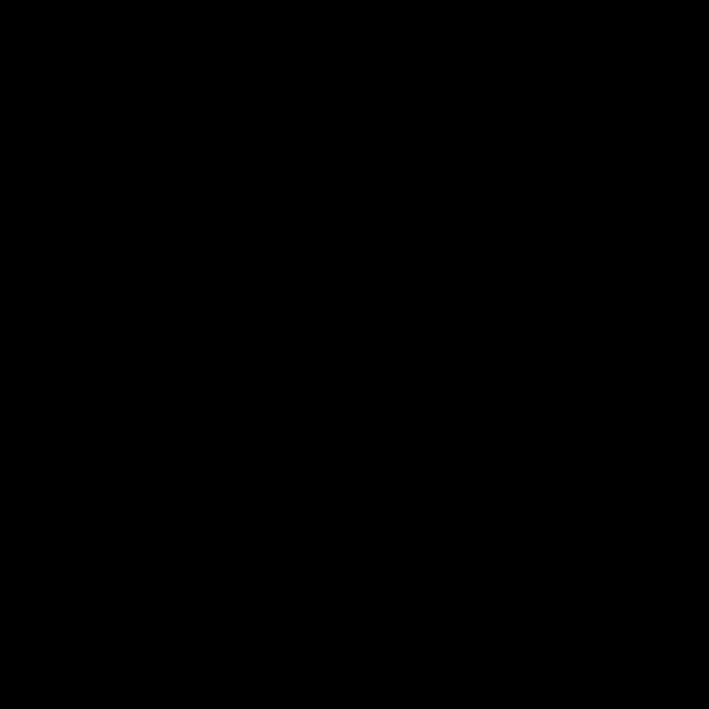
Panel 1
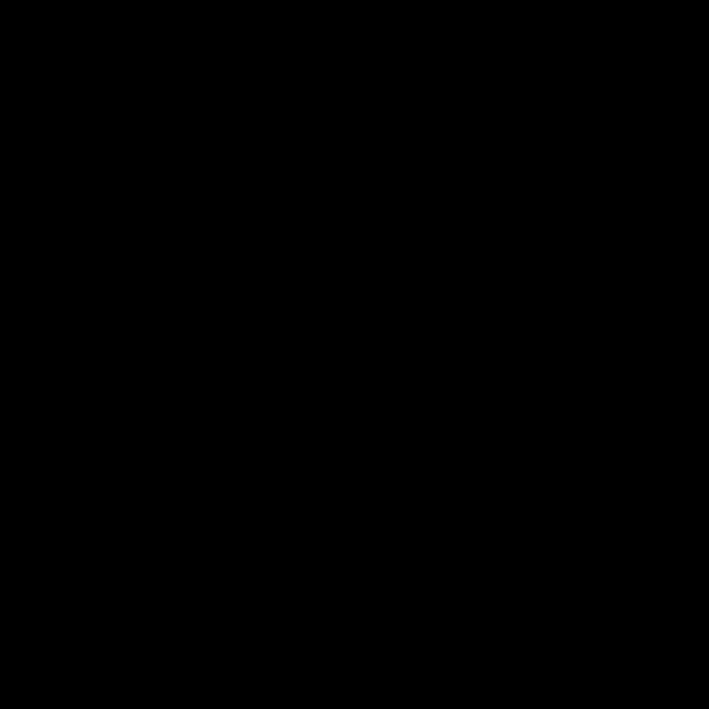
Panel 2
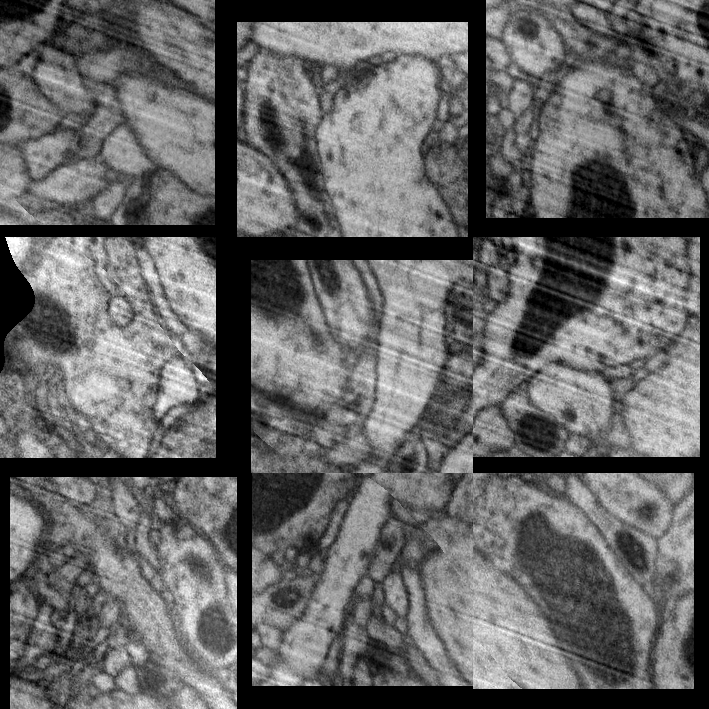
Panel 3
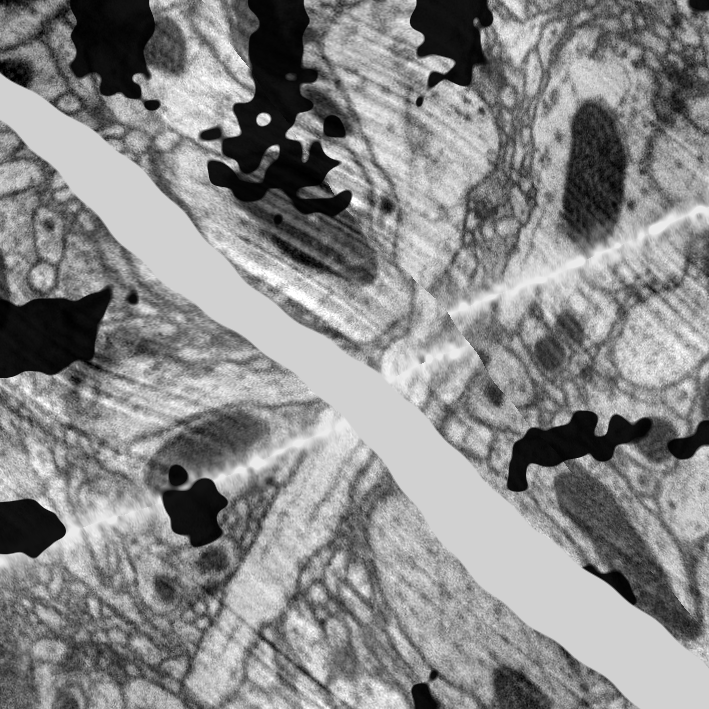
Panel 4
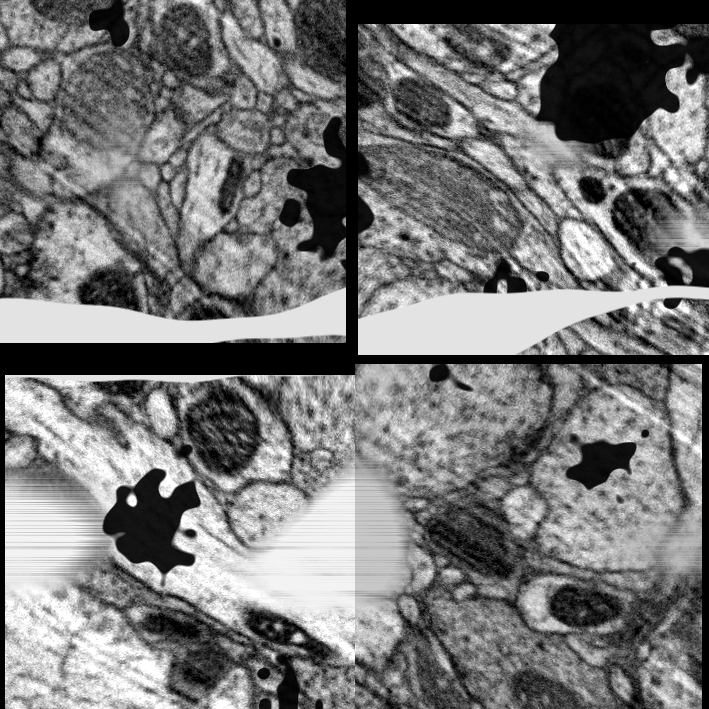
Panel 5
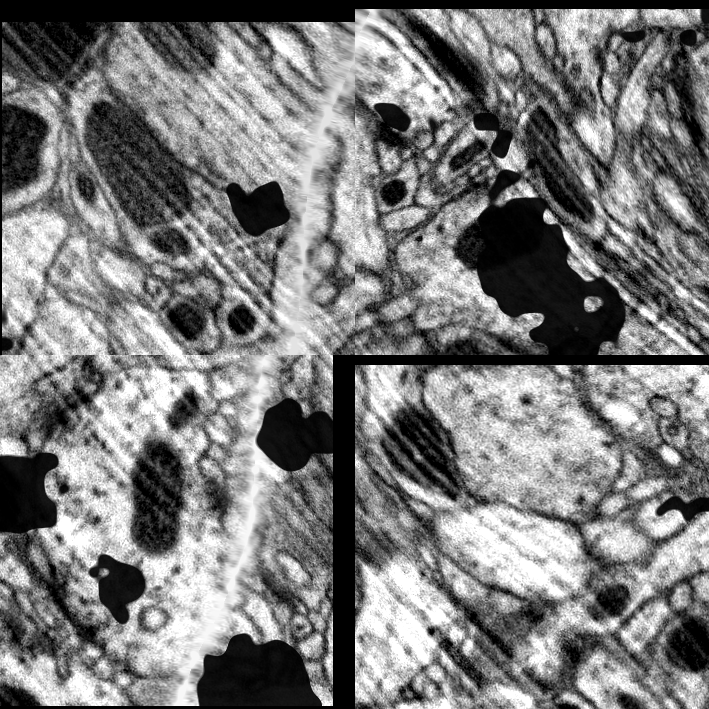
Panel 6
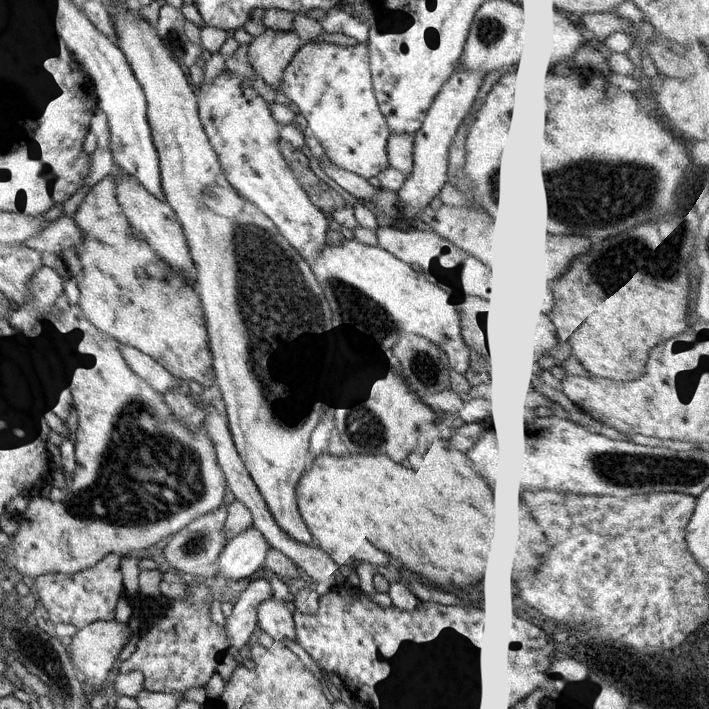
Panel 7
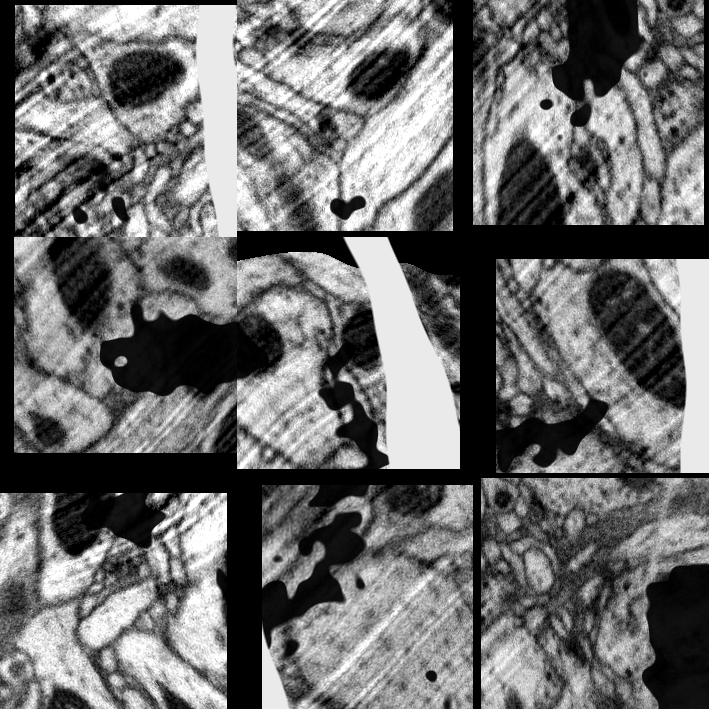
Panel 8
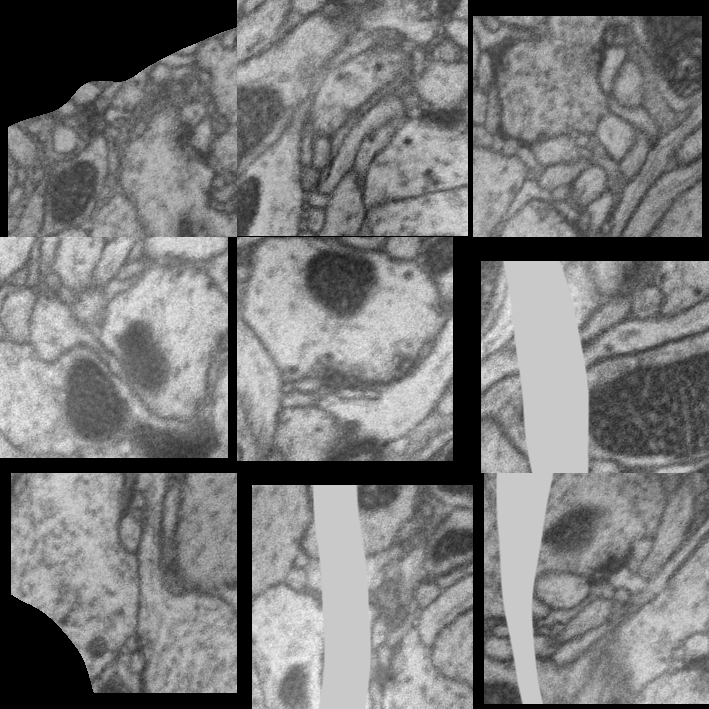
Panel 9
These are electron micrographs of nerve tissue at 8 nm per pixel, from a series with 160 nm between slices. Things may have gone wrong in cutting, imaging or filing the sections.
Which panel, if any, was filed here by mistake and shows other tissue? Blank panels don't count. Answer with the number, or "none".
5

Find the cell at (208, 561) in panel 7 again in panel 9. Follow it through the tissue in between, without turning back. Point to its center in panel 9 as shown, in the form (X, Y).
(630, 85)

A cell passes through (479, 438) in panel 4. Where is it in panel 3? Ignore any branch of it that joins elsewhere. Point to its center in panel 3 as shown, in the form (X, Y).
(417, 477)

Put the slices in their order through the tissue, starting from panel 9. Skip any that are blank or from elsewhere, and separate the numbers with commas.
9, 7, 8, 4, 3, 6

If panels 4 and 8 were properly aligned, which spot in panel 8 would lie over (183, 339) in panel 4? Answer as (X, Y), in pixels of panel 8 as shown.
(594, 444)

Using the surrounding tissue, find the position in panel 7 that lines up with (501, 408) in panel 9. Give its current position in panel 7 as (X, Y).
(269, 460)

